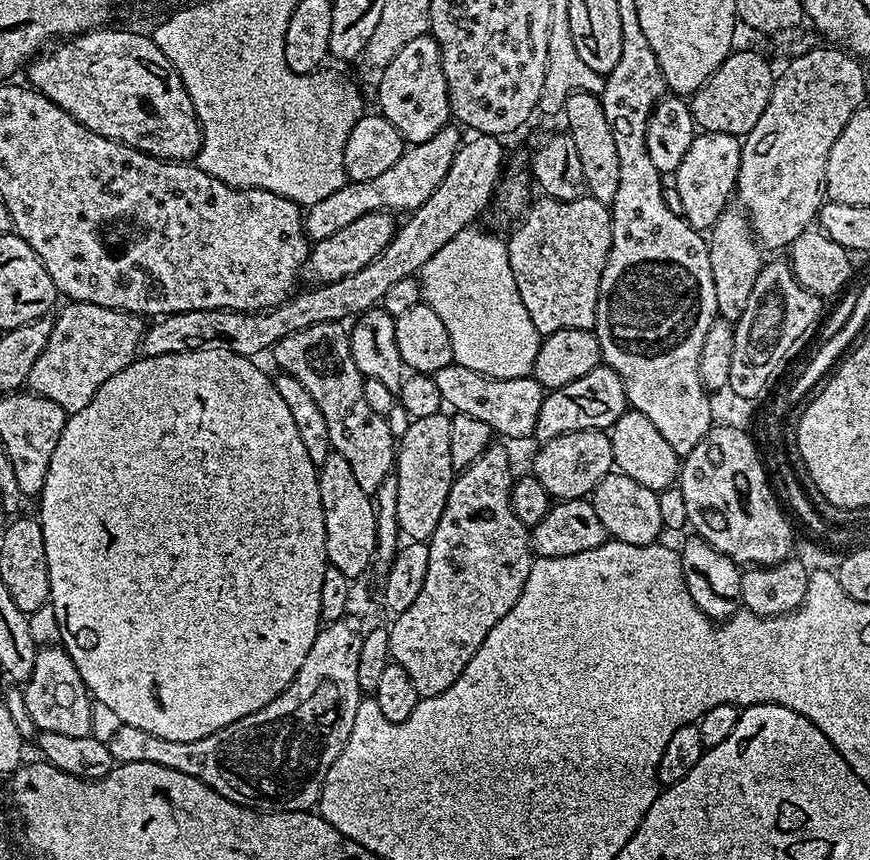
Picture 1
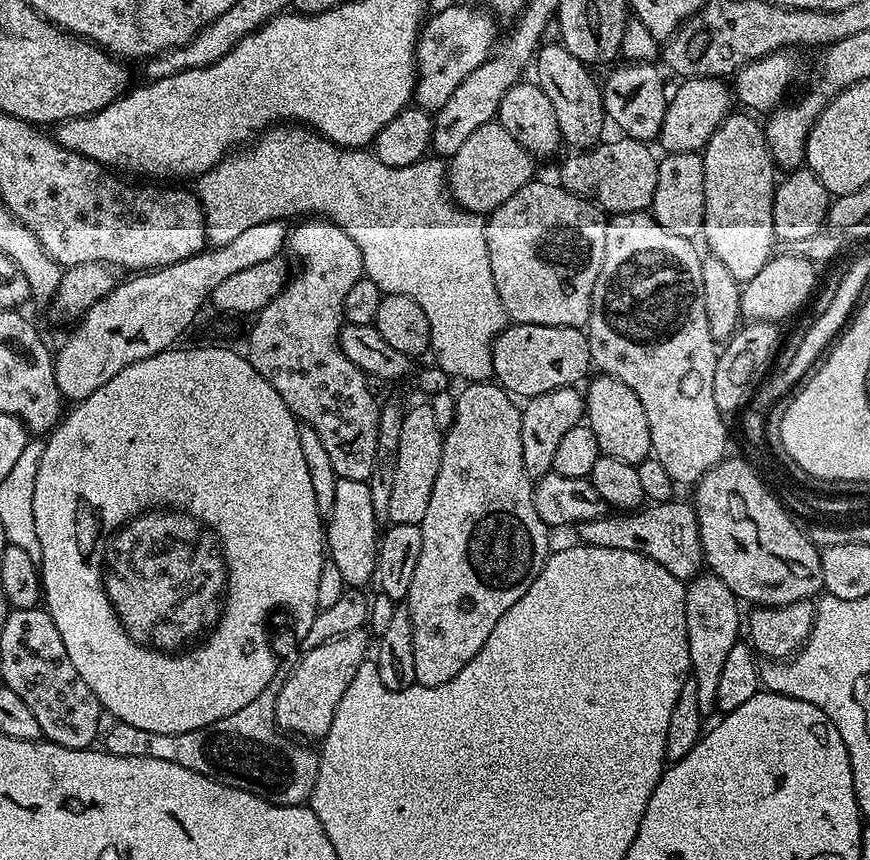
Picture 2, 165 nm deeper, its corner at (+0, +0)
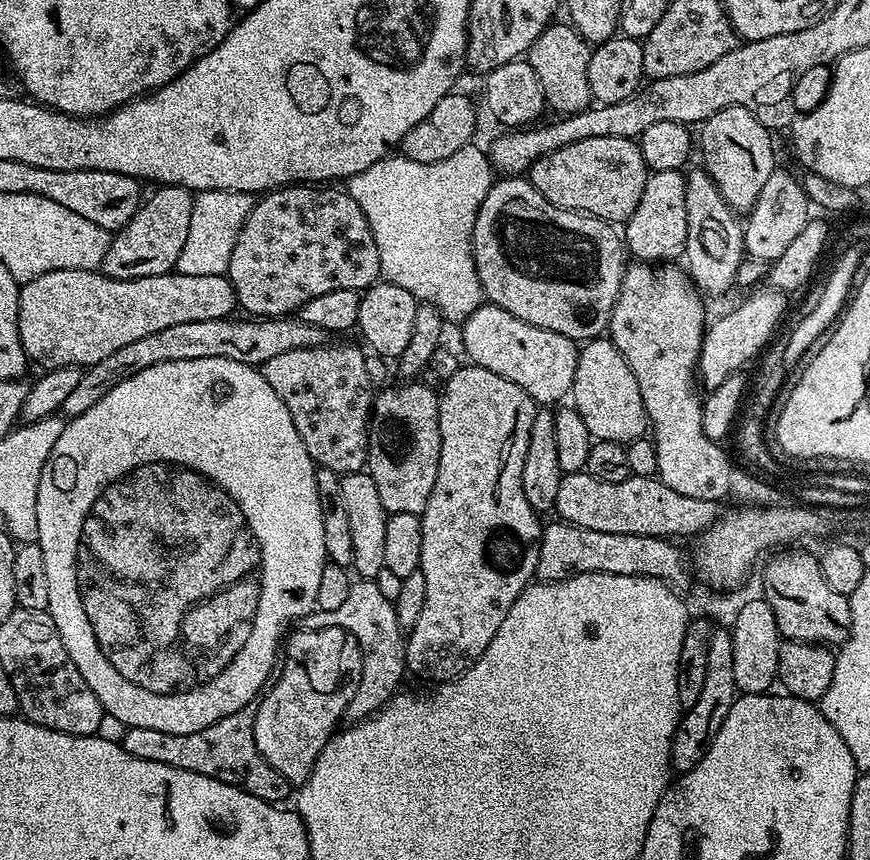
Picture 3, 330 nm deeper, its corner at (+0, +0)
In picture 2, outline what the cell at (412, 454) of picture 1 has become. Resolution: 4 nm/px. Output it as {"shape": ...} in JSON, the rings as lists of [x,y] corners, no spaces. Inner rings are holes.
{"shape":[[[422,402],[417,408],[409,407],[402,422],[396,468],[390,473],[392,489],[388,492],[387,519],[391,523],[420,525],[422,518],[426,518],[426,509],[430,506],[430,494],[434,494],[434,482],[438,478],[443,449],[444,438],[430,404]]]}

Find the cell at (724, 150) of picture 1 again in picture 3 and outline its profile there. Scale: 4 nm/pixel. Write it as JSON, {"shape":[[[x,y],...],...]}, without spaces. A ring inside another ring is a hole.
{"shape":[[[662,170],[652,172],[646,182],[646,190],[642,190],[642,198],[638,201],[638,206],[634,214],[623,225],[622,239],[627,251],[632,252],[637,261],[640,262],[676,262],[684,255],[686,246],[686,182],[685,173],[680,170]]]}

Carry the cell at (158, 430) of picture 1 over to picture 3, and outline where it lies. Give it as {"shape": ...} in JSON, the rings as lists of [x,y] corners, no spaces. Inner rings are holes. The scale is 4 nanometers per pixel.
{"shape":[[[190,358],[190,362],[158,362],[158,366],[138,370],[138,374],[118,382],[118,386],[110,389],[106,398],[94,402],[94,406],[90,406],[86,414],[71,417],[65,423],[58,442],[55,443],[45,462],[37,488],[37,541],[46,558],[46,582],[50,582],[50,602],[46,610],[54,618],[54,626],[62,638],[62,646],[66,646],[66,654],[70,654],[74,666],[78,666],[78,674],[86,678],[86,686],[94,690],[98,702],[104,707],[107,715],[118,718],[118,722],[122,722],[128,728],[146,726],[150,730],[166,730],[166,734],[194,734],[194,730],[206,730],[206,726],[234,714],[261,695],[262,689],[269,683],[268,675],[276,664],[276,647],[279,644],[281,647],[282,637],[286,632],[284,627],[287,626],[288,620],[299,621],[316,608],[318,581],[322,579],[322,570],[326,563],[322,542],[322,506],[318,502],[316,470],[317,465],[313,464],[310,454],[306,454],[306,446],[302,446],[298,430],[294,430],[294,418],[290,418],[286,402],[282,402],[282,398],[274,394],[270,382],[266,382],[263,371],[259,367],[234,362],[230,358]]]}

